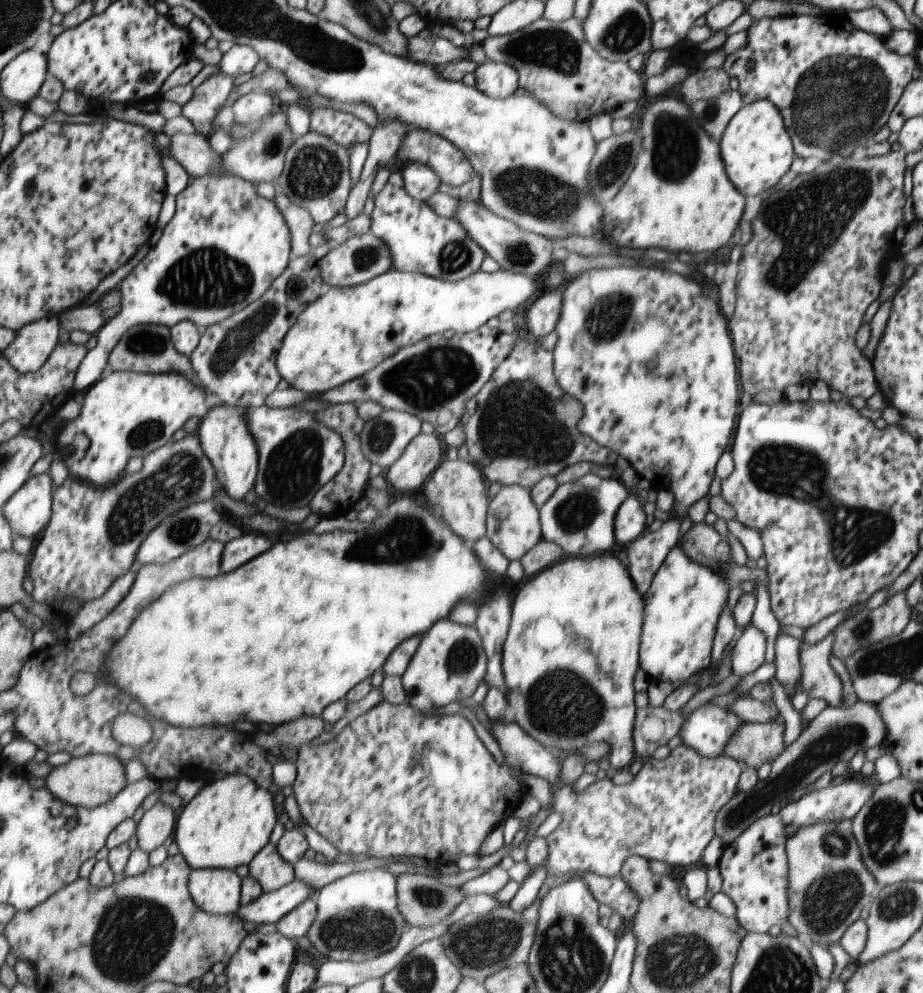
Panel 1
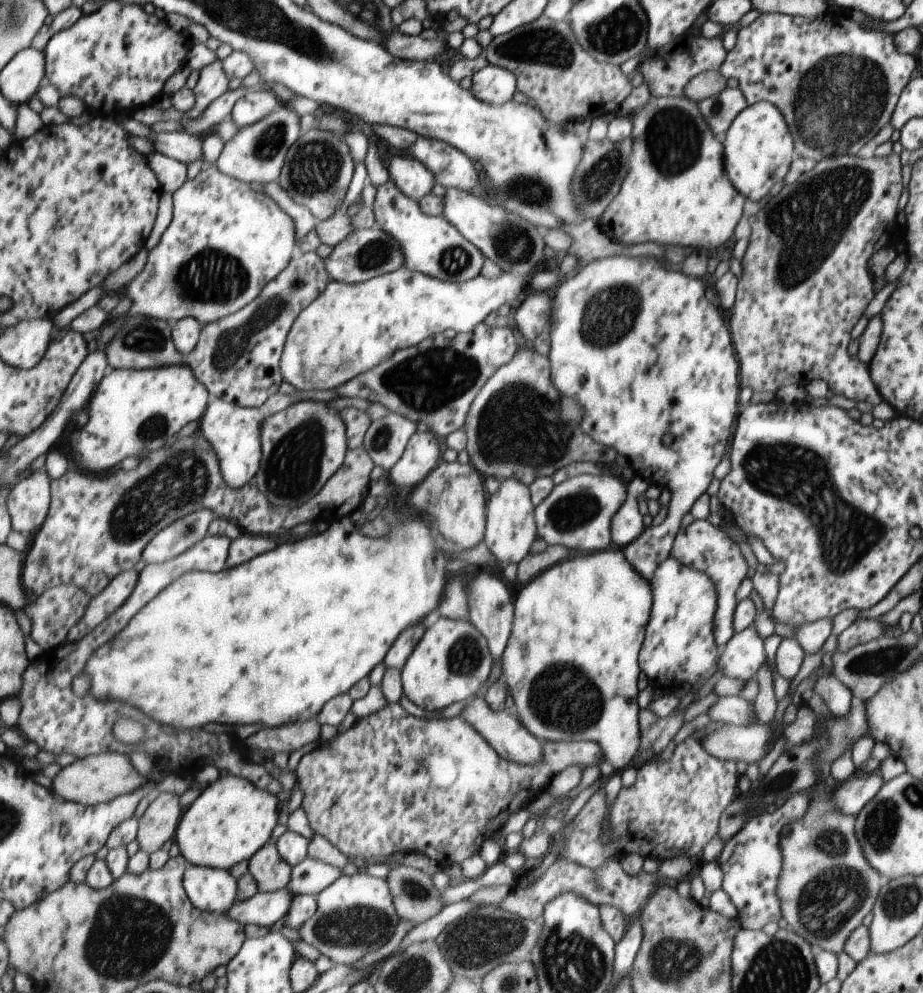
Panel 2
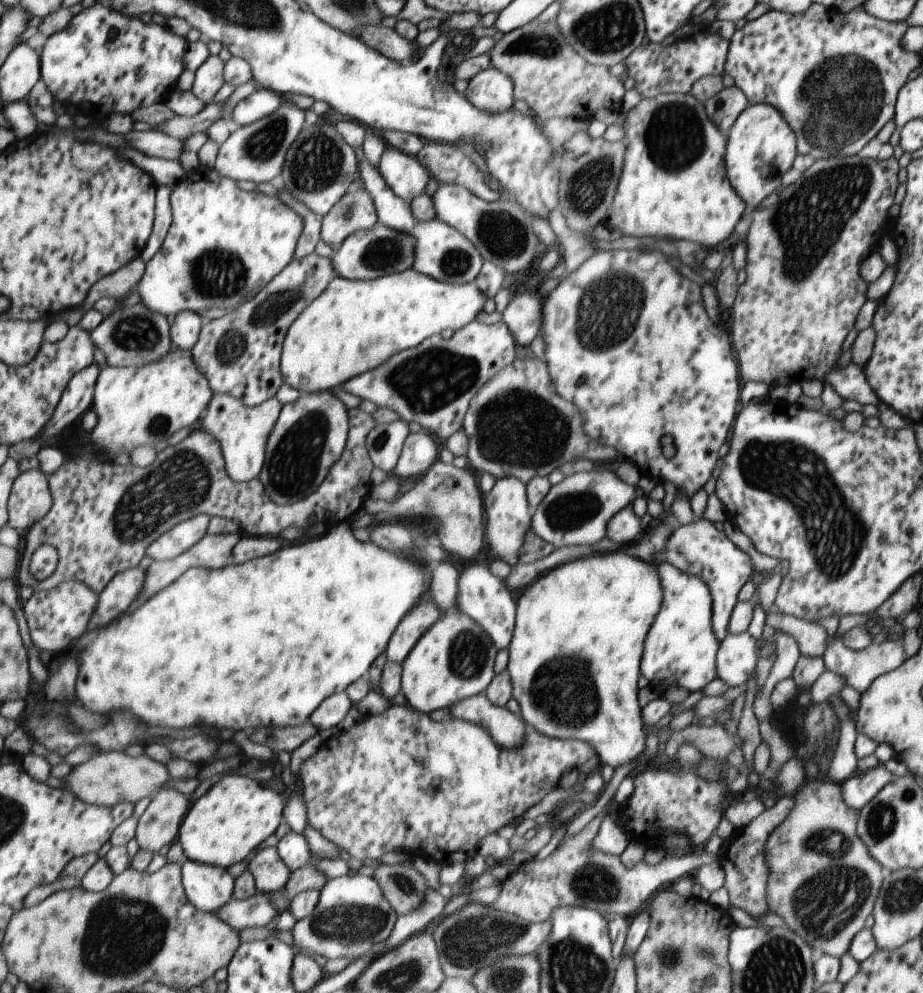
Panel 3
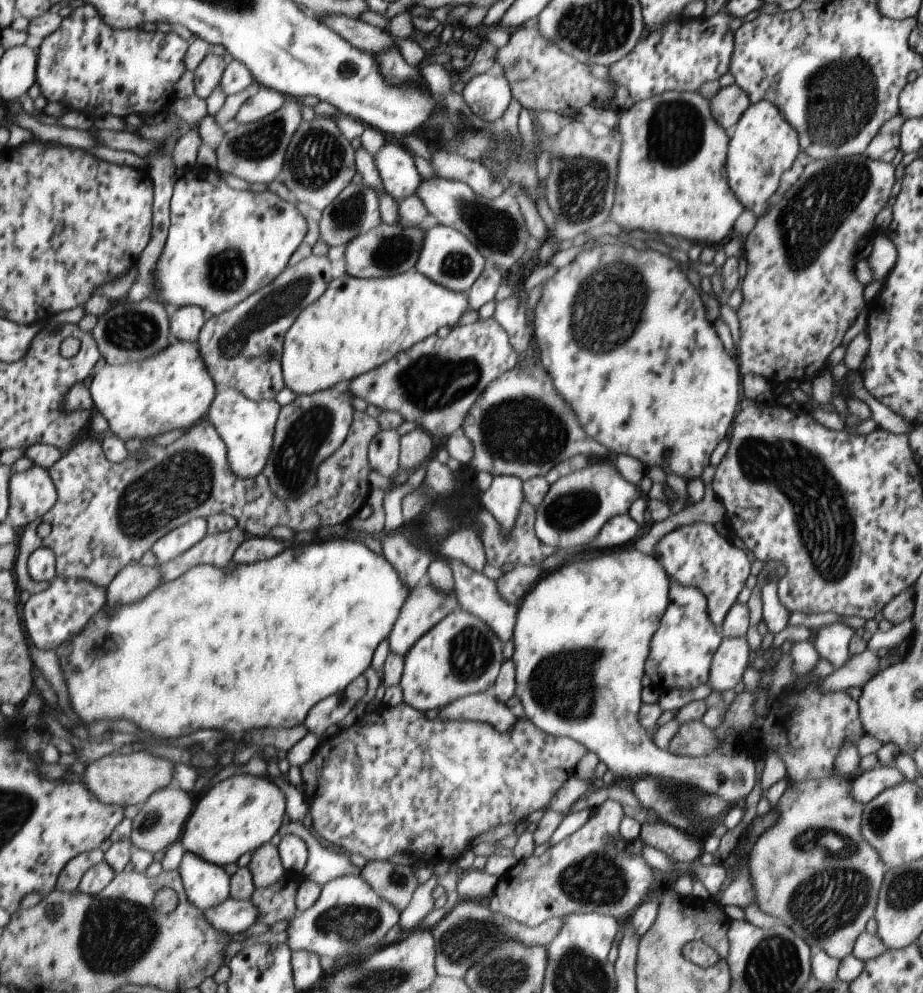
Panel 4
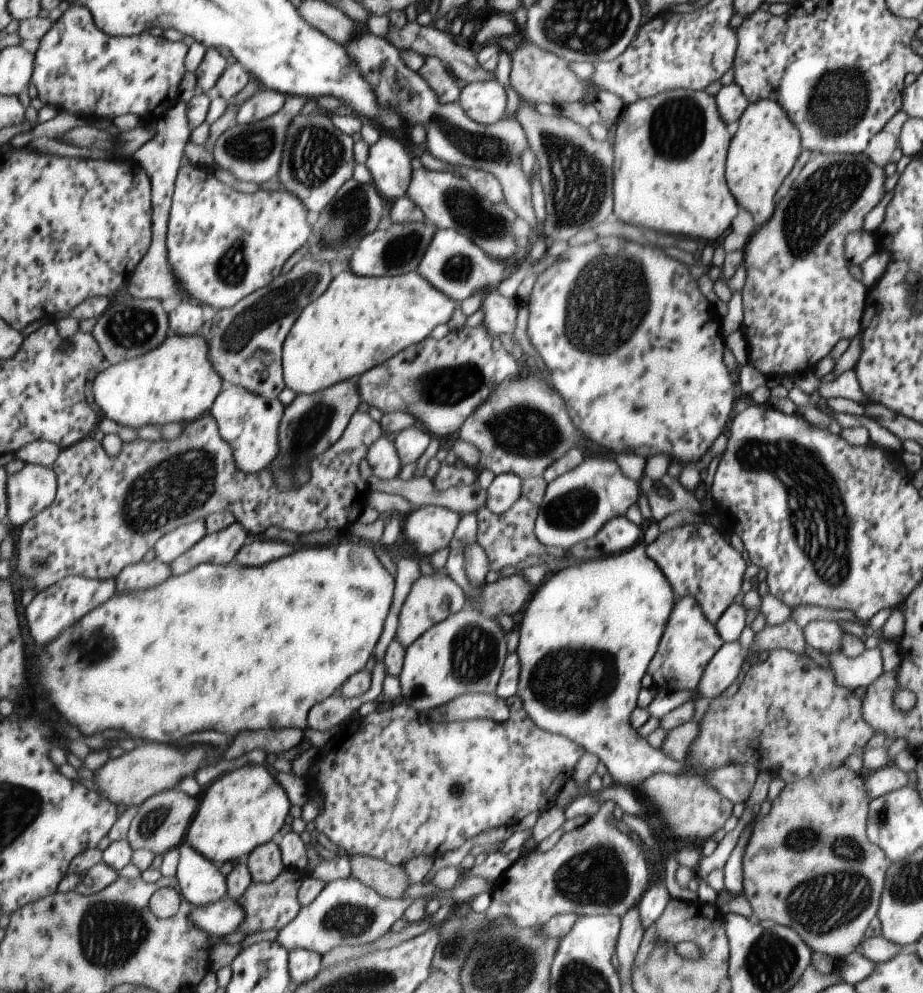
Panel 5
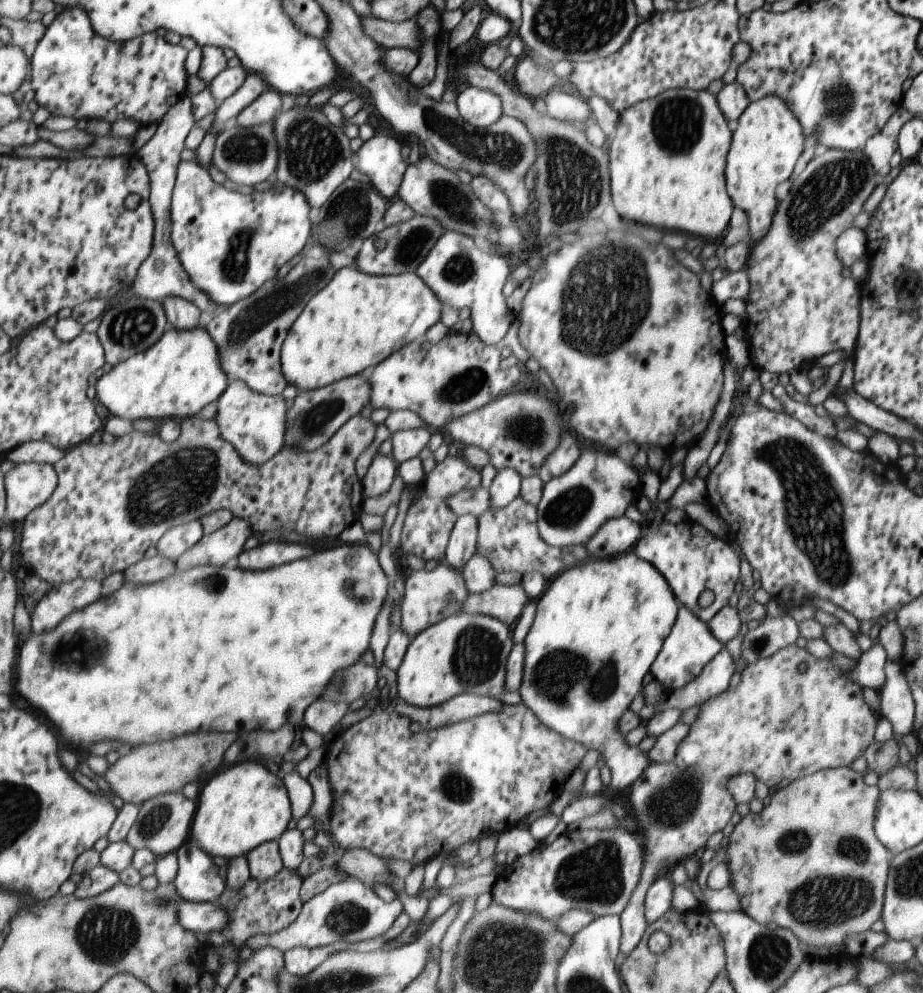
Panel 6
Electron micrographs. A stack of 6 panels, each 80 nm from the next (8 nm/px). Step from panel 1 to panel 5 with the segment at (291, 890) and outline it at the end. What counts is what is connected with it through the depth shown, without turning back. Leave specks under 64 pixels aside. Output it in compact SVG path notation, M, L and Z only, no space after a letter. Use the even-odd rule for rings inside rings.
M225 896L217 903L207 906L196 906L190 918L207 934L227 936L235 932L243 924L246 912L231 897Z

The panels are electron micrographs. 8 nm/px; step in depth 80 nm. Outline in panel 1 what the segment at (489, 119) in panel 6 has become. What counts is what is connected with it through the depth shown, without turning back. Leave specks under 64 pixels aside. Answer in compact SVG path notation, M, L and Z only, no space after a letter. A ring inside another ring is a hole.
M484 61L474 70L474 87L488 97L504 99L518 87L518 72L508 64Z

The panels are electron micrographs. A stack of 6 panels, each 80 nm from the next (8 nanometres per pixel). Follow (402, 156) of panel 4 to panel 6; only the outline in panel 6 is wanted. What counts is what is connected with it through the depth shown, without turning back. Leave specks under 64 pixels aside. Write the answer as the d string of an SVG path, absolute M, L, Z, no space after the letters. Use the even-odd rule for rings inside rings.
M375 134L363 141L355 152L355 168L365 174L369 184L388 201L395 197L407 166L407 161L399 155L400 148L388 135Z

